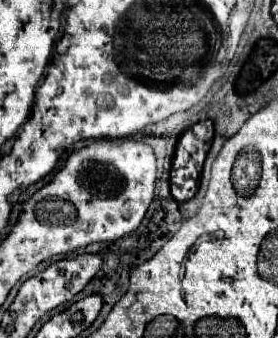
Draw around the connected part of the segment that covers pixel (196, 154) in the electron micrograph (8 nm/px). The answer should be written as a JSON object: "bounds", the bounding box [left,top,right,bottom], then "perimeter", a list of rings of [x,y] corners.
{"bounds":[171,120,213,202],"perimeter":[[[203,120],[187,128],[175,146],[175,158],[171,164],[171,196],[177,202],[185,202],[195,196],[203,160],[211,148],[213,122]]]}

